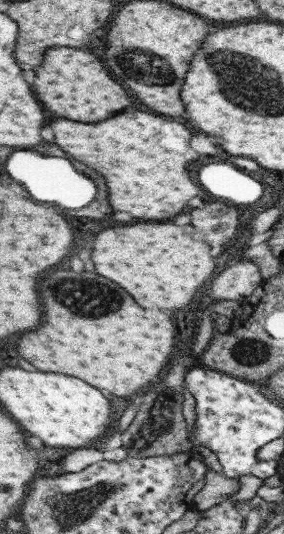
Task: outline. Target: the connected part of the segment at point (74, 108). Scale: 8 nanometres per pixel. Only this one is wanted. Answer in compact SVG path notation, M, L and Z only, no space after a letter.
M50 48L44 54L42 66L36 68L34 88L40 96L38 100L58 116L76 120L76 122L102 122L112 114L122 112L132 106L132 98L128 92L116 84L110 74L104 70L100 60L76 48Z

